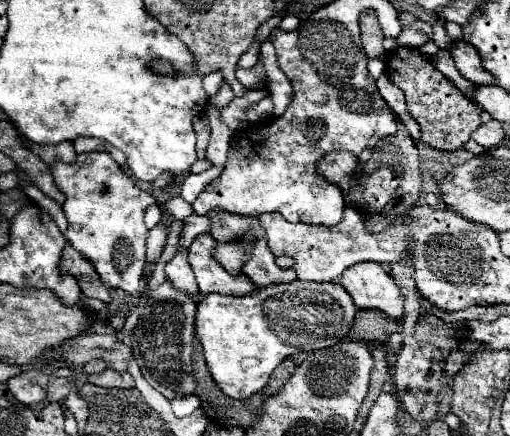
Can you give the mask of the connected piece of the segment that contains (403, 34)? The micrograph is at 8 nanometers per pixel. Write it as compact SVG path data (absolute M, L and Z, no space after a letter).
M402 29L397 39L399 46L418 48L428 43L428 37L420 31L413 29Z

